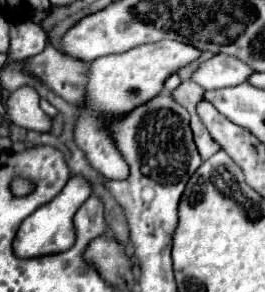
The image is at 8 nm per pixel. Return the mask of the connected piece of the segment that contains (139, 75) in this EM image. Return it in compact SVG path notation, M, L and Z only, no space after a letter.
M161 40L155 44L127 50L125 54L101 56L91 62L87 98L75 128L75 142L85 152L93 168L97 168L109 180L125 180L125 176L129 176L129 166L125 164L125 160L121 160L117 148L113 148L113 140L109 140L109 132L105 132L105 120L109 120L109 116L123 116L125 112L129 112L129 108L135 108L137 104L145 104L145 100L157 96L171 74L195 62L201 54L203 52L193 48L191 44Z

